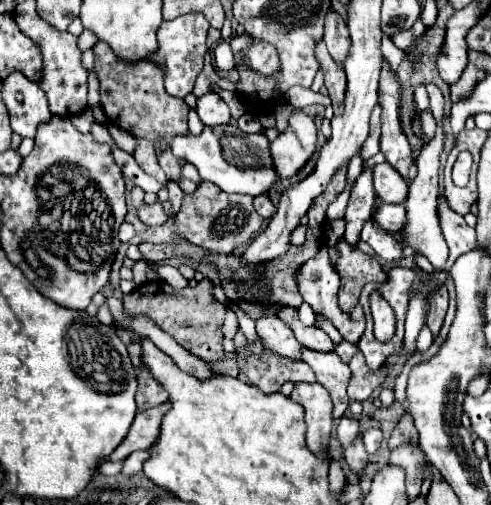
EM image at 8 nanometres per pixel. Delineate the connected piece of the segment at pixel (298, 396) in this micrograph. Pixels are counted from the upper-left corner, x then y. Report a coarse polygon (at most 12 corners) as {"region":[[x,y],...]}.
{"region":[[298,382],[290,400],[306,410],[308,448],[328,446],[332,400],[320,386]]}

